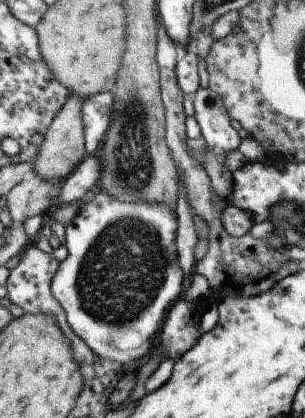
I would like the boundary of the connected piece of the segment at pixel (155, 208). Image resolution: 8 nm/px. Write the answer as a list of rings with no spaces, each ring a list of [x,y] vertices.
[[[99,187],[95,197],[64,227],[69,257],[60,263],[51,287],[69,326],[99,357],[125,366],[144,361],[154,352],[167,314],[184,288],[184,270],[176,246],[178,214],[167,204],[121,201]]]

